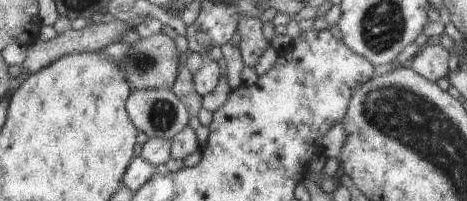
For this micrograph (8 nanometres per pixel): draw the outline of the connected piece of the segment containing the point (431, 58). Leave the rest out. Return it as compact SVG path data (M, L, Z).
M440 43L428 46L425 50L419 52L413 57L411 67L415 70L415 73L436 83L450 72L447 61L449 61L449 51Z

